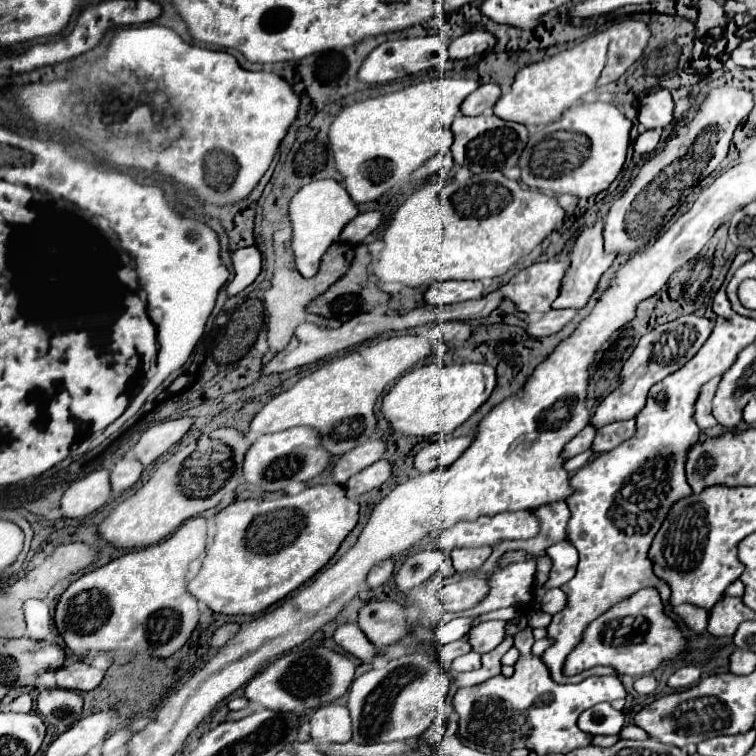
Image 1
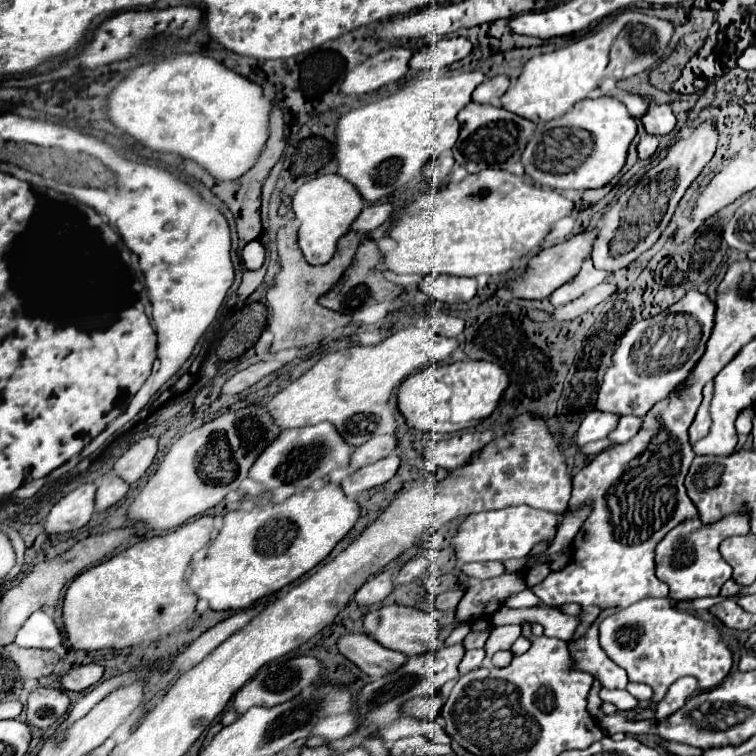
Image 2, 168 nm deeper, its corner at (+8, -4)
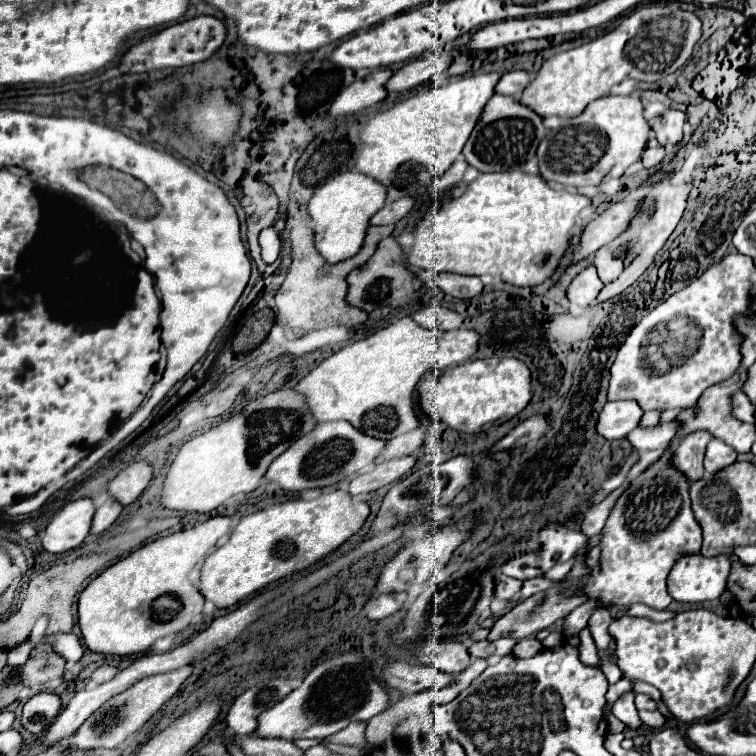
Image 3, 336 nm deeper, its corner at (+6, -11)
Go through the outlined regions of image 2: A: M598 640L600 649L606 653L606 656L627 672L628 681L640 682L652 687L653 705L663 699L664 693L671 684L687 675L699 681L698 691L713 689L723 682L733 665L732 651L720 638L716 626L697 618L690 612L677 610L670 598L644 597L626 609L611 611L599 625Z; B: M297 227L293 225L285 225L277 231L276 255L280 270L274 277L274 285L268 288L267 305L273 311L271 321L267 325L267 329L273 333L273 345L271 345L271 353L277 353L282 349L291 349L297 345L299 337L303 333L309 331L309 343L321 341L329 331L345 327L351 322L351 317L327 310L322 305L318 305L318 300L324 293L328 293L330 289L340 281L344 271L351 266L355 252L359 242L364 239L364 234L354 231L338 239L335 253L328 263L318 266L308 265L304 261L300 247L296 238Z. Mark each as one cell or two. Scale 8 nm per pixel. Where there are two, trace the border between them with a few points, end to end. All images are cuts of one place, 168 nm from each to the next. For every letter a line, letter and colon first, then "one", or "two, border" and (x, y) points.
A: one
B: one

